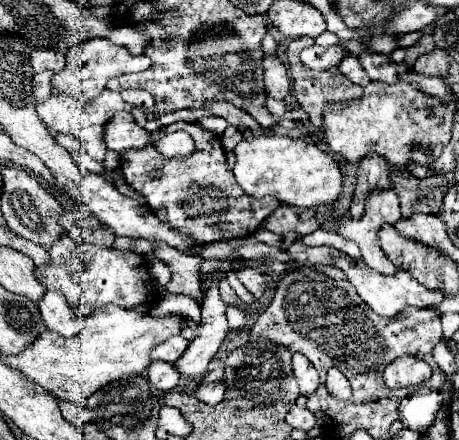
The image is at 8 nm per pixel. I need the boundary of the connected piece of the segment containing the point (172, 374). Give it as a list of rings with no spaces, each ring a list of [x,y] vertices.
[[[152,362],[148,368],[148,380],[158,390],[172,390],[180,380],[180,372],[176,372],[174,364],[168,362]]]

